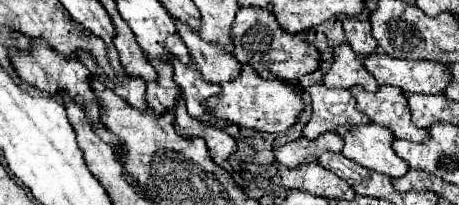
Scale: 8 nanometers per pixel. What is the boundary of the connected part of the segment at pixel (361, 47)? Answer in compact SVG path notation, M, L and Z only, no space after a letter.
M347 19L343 21L347 43L355 49L355 53L367 57L377 51L377 41L371 35L371 23L361 19Z

